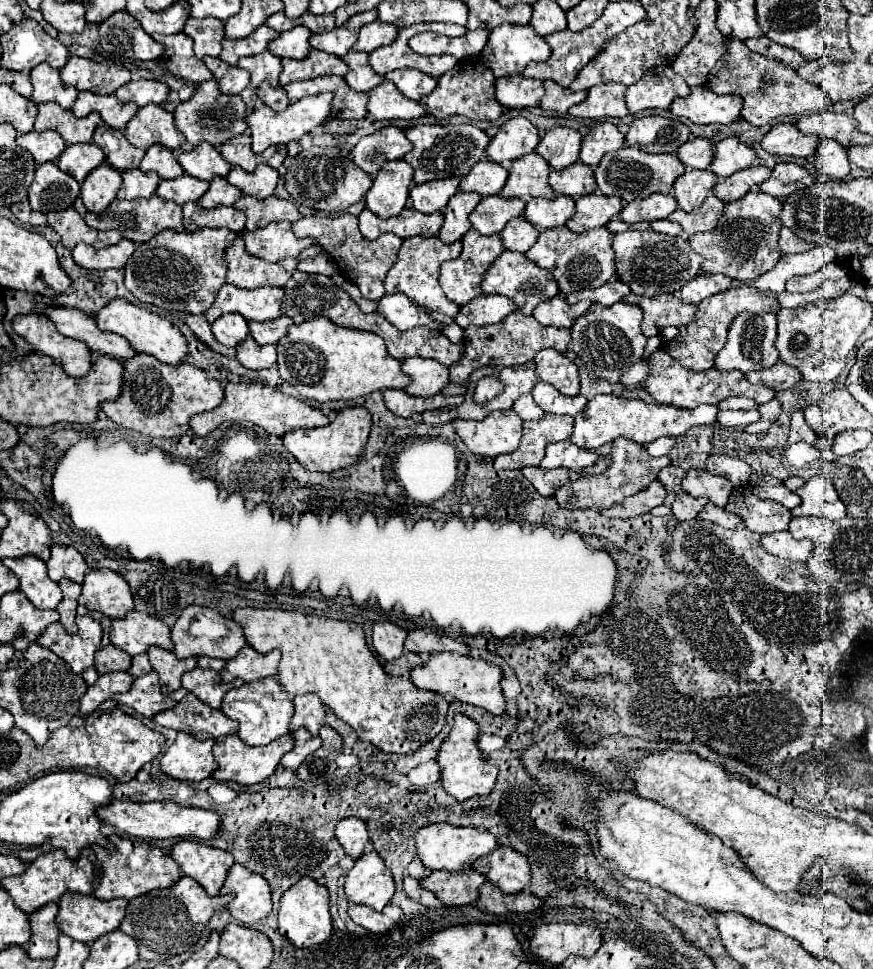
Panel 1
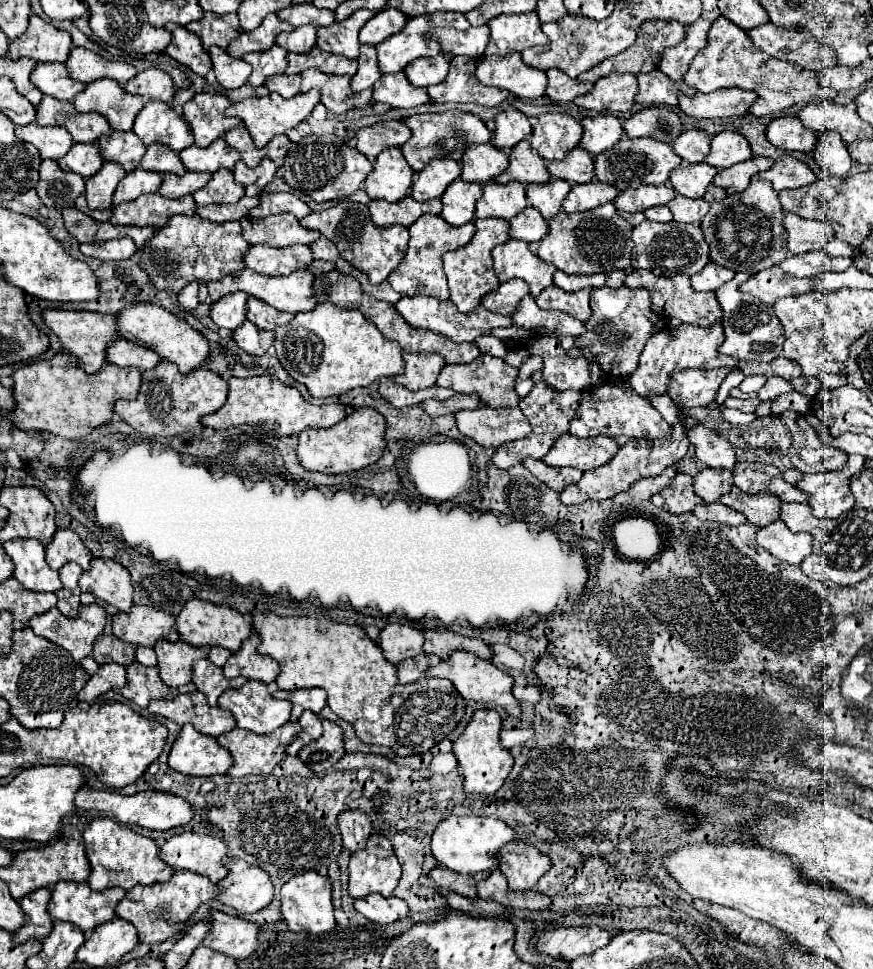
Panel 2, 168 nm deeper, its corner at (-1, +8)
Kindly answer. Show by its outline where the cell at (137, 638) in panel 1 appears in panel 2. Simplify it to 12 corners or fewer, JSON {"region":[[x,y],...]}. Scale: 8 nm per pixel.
{"region":[[133,604],[113,616],[113,634],[135,646],[179,640],[175,616]]}

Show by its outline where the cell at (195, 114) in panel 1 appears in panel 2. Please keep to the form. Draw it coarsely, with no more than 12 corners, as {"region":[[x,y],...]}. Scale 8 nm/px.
{"region":[[201,92],[183,106],[195,146],[207,148],[241,124],[231,100]]}

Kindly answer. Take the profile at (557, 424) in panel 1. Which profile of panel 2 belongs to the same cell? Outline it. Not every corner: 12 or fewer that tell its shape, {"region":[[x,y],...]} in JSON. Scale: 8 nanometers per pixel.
{"region":[[537,382],[519,402],[533,432],[493,454],[497,468],[541,460],[569,432],[581,392]]}

